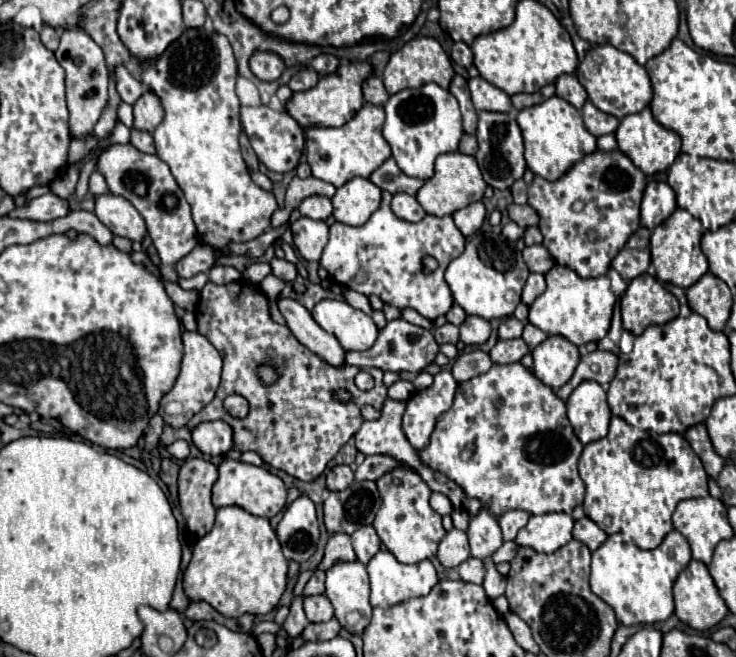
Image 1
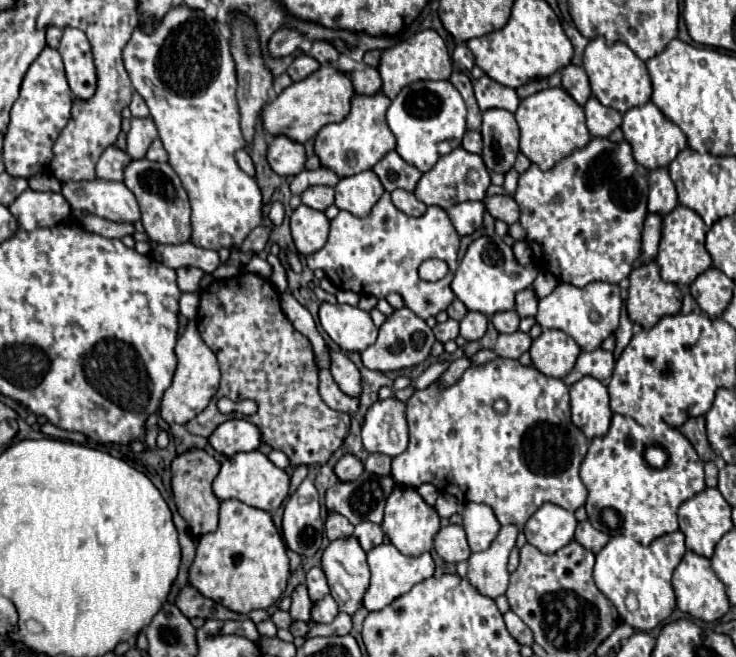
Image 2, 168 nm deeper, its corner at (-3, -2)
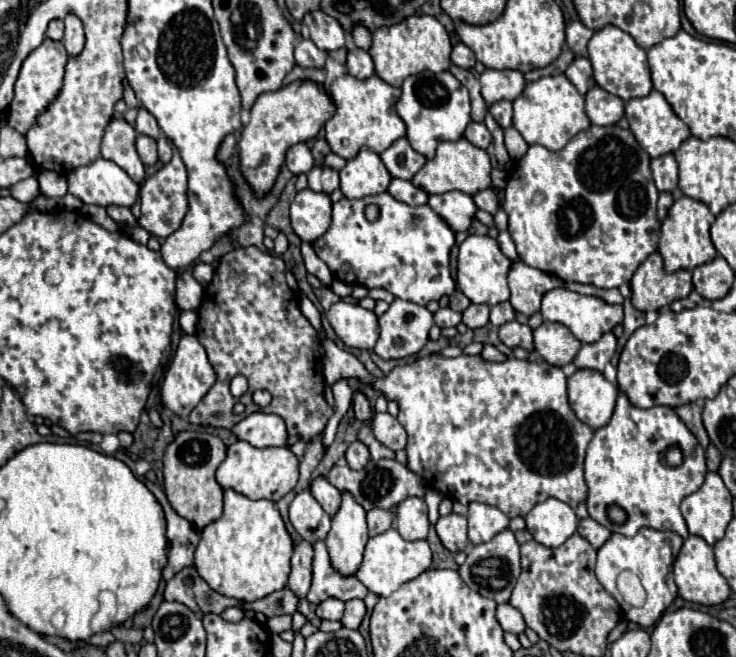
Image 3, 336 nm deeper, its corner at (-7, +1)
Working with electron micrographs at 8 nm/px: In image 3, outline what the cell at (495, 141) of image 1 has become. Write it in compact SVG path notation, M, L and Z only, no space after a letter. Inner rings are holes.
M497 101L497 103L493 103L489 107L489 113L495 117L495 121L497 121L497 125L501 129L509 129L513 125L511 123L511 119L513 119L513 105L509 101Z

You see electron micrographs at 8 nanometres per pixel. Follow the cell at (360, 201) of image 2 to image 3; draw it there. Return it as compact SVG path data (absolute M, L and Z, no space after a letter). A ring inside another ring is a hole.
M361 149L355 159L347 161L339 175L341 191L347 199L363 199L367 195L385 193L391 183L391 175L381 157L369 149Z

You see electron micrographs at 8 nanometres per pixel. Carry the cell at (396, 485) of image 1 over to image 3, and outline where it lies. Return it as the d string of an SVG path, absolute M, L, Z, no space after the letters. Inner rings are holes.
M407 497L397 505L397 531L407 541L419 541L427 537L429 519L427 503L419 497Z

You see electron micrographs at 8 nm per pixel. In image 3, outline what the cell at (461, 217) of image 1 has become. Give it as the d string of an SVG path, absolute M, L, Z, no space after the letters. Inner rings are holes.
M453 191L453 193L443 193L443 195L431 195L429 197L429 207L445 217L449 227L455 231L467 231L471 227L471 221L475 219L477 205L471 195Z

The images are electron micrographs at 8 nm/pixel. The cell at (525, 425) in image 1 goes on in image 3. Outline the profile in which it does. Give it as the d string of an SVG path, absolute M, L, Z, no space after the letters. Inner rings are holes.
M331 339L323 341L325 383L333 385L337 379L359 379L373 383L387 399L399 401L399 423L405 427L407 439L407 469L415 473L425 487L439 491L445 497L459 499L467 505L471 501L487 503L501 509L507 517L525 517L537 503L555 497L573 509L587 499L587 483L583 479L583 459L593 429L577 419L567 399L567 377L561 367L545 361L519 361L507 357L503 363L481 361L481 357L461 355L445 359L429 355L411 365L395 367L385 379L371 377L361 361L337 347Z

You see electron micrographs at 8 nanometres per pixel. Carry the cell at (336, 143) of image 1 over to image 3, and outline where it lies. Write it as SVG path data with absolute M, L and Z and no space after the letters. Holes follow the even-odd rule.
M351 75L335 79L329 85L329 93L337 105L335 115L325 123L325 139L333 153L343 159L355 159L357 153L367 147L373 153L383 153L397 139L405 137L405 123L395 113L395 103L401 97L399 87L391 87L377 75L369 77L369 81L357 81Z

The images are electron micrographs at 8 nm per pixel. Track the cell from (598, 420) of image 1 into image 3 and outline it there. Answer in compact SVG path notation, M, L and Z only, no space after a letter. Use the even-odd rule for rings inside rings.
M579 369L567 379L567 391L571 409L593 431L609 423L617 401L615 383L609 383L593 369Z

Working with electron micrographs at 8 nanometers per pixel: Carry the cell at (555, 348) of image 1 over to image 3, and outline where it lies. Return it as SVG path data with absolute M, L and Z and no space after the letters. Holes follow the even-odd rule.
M545 321L533 331L533 337L539 355L555 367L565 367L567 363L571 363L581 349L581 341L561 323Z

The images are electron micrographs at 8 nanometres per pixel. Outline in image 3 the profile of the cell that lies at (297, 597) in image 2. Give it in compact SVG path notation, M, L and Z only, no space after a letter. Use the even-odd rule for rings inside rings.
M301 541L295 547L293 559L291 559L291 575L287 587L299 597L305 599L311 585L311 559L313 559L313 547L305 541Z

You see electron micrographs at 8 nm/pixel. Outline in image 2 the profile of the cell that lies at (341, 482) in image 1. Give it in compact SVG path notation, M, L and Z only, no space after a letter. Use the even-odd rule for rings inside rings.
M345 454L335 466L335 474L343 482L351 482L351 480L359 478L361 472L363 472L363 462L359 458L355 458L353 454Z

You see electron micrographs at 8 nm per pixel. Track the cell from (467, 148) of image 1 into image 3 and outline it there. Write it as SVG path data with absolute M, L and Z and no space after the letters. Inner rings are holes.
M475 121L467 125L463 137L465 137L469 143L473 143L475 147L479 147L479 149L487 149L489 143L493 141L489 129L485 127L485 123L475 123Z

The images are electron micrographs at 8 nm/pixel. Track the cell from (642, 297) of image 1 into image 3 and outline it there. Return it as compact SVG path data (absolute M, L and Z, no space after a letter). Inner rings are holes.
M659 253L649 255L631 277L631 303L635 309L659 311L677 299L685 299L691 293L691 273L681 269L665 273L663 259Z

